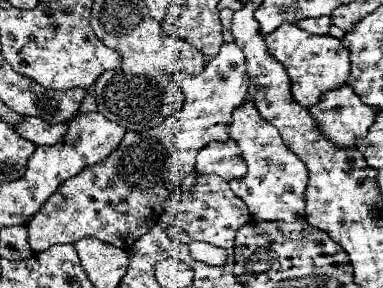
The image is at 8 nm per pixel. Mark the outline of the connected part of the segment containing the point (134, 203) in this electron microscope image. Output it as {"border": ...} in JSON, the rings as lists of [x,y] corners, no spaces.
{"border":[[[234,42],[222,44],[218,56],[206,64],[200,76],[176,74],[174,80],[186,94],[182,110],[152,130],[128,130],[118,150],[104,162],[84,168],[76,178],[68,178],[26,226],[28,244],[34,252],[48,250],[52,244],[74,244],[84,236],[130,250],[132,242],[156,224],[164,202],[180,188],[180,180],[194,172],[196,154],[210,142],[228,142],[232,110],[246,100],[250,86],[242,50]]]}

